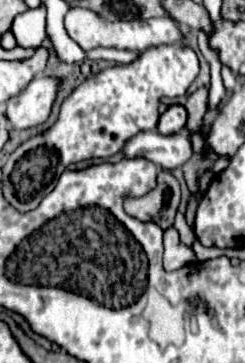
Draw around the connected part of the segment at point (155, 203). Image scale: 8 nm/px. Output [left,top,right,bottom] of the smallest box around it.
[123,168,179,230]

